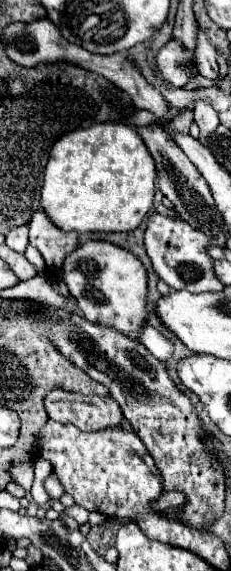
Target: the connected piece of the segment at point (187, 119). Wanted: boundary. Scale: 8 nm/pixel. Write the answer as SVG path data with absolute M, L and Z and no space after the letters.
M185 108L183 112L177 114L177 118L173 120L173 126L165 128L167 134L171 134L171 130L181 130L181 132L189 132L189 126L193 124L193 110Z

